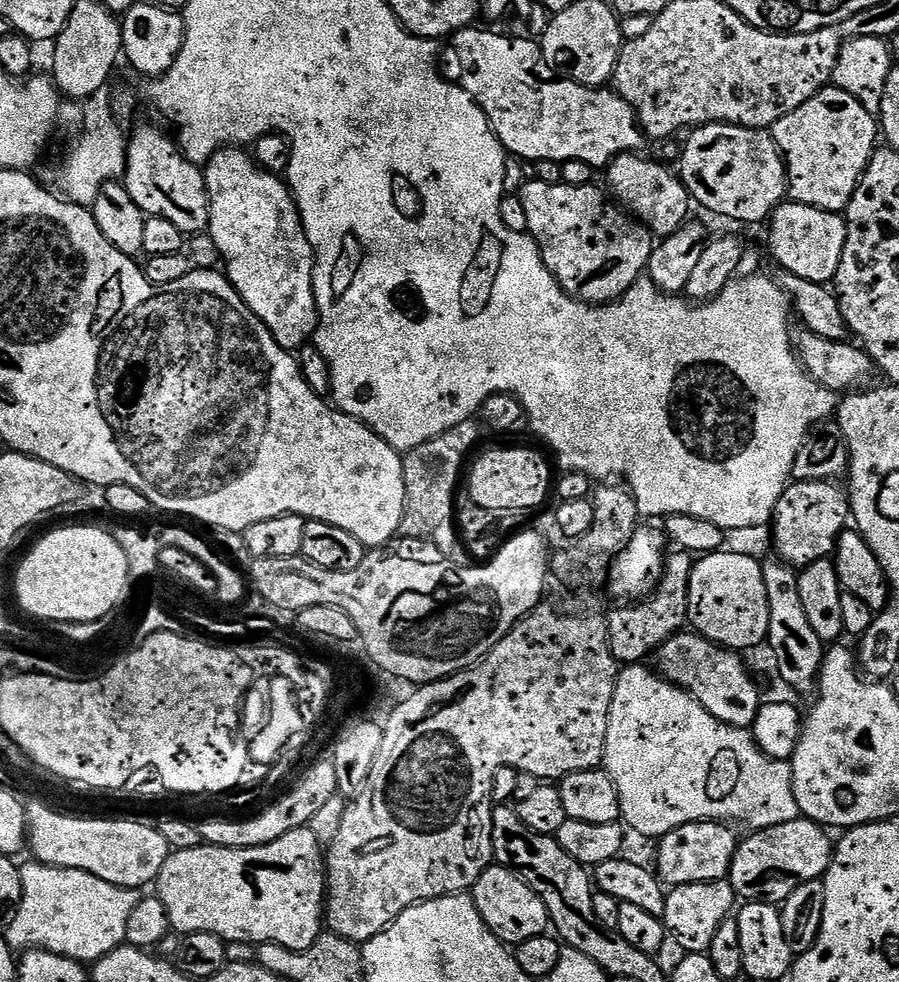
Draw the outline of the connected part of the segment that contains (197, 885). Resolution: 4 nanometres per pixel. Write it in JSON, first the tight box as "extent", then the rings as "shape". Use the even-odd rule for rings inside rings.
{"extent":[154,826,326,952],"shape":[[[305,826],[298,830],[290,830],[290,834],[282,834],[282,838],[270,842],[266,848],[216,848],[213,844],[204,844],[194,850],[173,851],[154,883],[155,895],[159,896],[162,906],[166,906],[166,914],[172,923],[171,931],[180,932],[179,934],[190,932],[218,934],[228,944],[234,942],[246,942],[257,946],[277,944],[286,946],[295,952],[301,952],[314,946],[314,942],[320,939],[322,929],[326,924],[326,852],[322,844],[320,848],[320,840],[321,837],[313,832],[311,827]]]}

